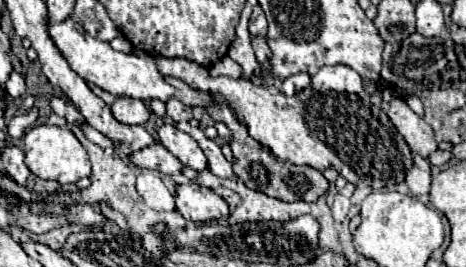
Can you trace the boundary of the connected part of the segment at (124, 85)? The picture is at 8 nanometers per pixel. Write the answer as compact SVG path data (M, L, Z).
M68 17L68 19L60 21L60 23L48 23L48 35L52 37L54 45L58 47L62 57L68 61L72 71L76 71L88 83L94 83L94 85L98 85L100 89L104 89L104 91L108 91L112 95L120 95L120 97L126 95L126 97L134 97L134 99L160 99L160 101L168 101L170 97L176 95L180 101L184 101L190 107L194 107L194 105L206 107L206 105L210 105L214 101L208 93L192 89L186 83L182 83L180 79L160 75L152 55L146 55L146 53L142 53L142 55L126 55L126 53L114 51L110 47L110 43L94 39L72 17Z

